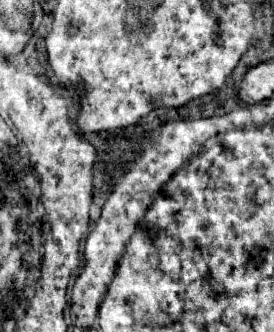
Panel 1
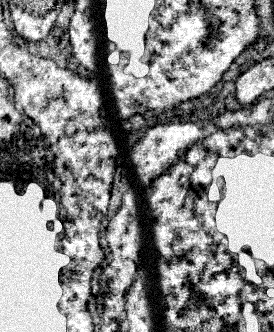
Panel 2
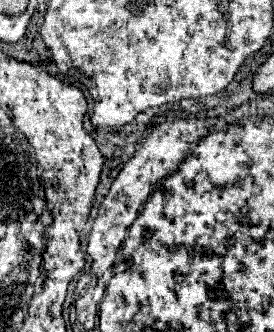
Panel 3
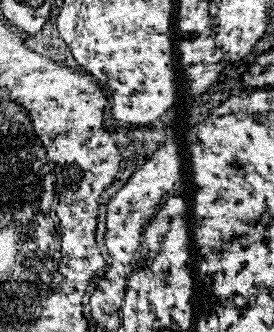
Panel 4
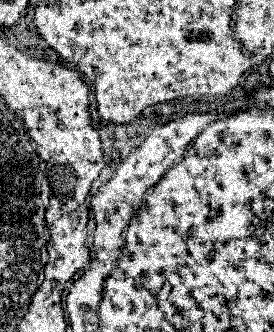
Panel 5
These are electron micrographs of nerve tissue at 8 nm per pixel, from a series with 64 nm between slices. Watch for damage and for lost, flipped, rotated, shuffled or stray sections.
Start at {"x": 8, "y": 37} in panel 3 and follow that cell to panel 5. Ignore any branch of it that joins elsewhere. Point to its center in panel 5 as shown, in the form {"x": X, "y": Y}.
{"x": 6, "y": 14}

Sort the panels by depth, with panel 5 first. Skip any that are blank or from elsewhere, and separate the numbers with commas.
5, 4, 3, 2, 1

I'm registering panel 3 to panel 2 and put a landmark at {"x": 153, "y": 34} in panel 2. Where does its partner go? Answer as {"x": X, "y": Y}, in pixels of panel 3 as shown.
{"x": 171, "y": 28}

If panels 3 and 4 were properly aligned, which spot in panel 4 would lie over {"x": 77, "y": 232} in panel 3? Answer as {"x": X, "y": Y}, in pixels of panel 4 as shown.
{"x": 89, "y": 232}

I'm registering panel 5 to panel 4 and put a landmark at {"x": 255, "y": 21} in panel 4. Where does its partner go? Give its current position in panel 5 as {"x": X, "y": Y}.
{"x": 270, "y": 20}

